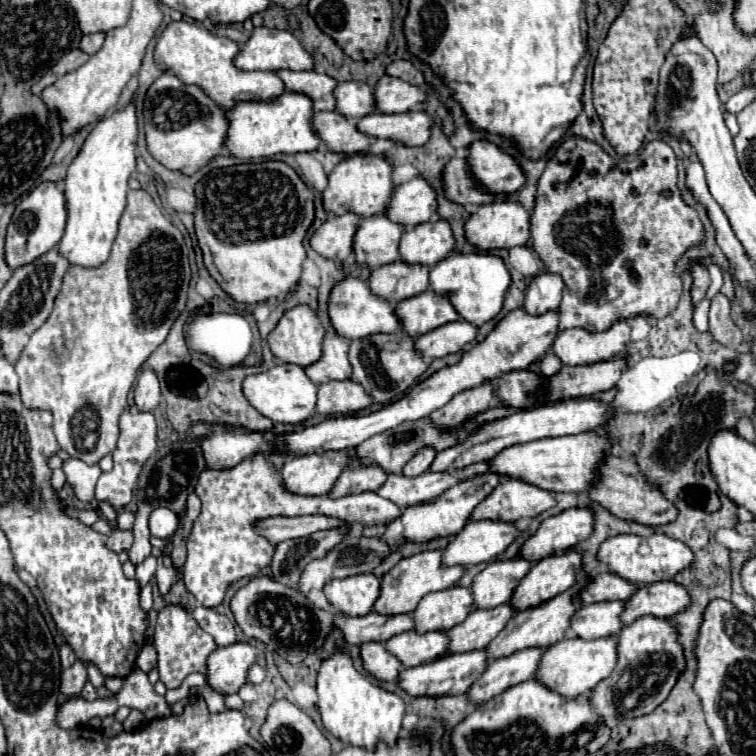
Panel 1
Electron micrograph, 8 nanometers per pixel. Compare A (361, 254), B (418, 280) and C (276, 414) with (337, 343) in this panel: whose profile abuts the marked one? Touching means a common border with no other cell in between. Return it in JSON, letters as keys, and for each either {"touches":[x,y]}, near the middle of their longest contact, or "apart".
{"A":"apart","B":"apart","C":{"touches":[309,377]}}

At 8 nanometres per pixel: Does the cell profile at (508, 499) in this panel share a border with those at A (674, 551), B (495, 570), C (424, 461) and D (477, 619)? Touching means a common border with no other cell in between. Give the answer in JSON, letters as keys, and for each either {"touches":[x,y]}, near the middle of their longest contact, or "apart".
{"A":"apart","B":"apart","C":"apart","D":"apart"}

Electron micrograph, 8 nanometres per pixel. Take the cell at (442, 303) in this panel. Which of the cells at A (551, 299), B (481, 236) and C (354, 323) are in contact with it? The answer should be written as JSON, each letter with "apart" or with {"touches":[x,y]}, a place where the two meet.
{"A":"apart","B":"apart","C":{"touches":[397,315]}}

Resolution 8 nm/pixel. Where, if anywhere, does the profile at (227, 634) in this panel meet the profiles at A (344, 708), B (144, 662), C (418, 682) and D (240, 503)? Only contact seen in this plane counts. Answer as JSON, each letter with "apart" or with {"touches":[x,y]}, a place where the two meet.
{"A":"apart","B":"apart","C":"apart","D":{"touches":[206,607]}}

